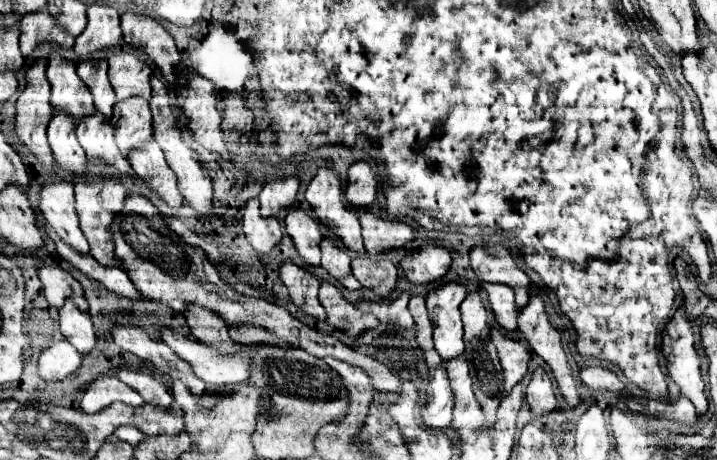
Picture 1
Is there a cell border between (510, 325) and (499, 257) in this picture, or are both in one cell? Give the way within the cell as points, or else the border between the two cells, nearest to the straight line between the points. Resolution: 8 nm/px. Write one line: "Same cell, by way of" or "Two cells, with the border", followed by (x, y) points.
Two cells, with the border (479, 283), (488, 282), (503, 283), (504, 285), (509, 285), (510, 287), (512, 287), (513, 292), (515, 292), (516, 305), (520, 310)

